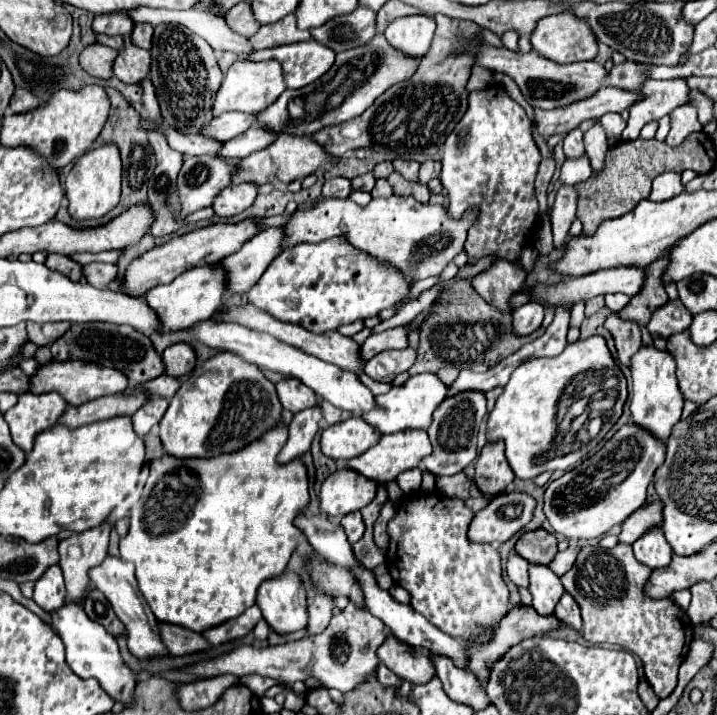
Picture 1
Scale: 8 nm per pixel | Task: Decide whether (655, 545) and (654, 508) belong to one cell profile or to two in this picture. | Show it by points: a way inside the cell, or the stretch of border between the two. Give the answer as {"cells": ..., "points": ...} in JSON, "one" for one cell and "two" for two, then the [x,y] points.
{"cells":"two","points":[[632,544],[637,539],[640,539],[643,533],[648,532],[654,526],[660,525]]}

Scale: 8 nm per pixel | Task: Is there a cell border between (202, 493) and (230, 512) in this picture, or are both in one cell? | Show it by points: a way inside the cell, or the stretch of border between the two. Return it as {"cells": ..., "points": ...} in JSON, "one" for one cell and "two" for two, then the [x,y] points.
{"cells":"one","points":[[226,504]]}

